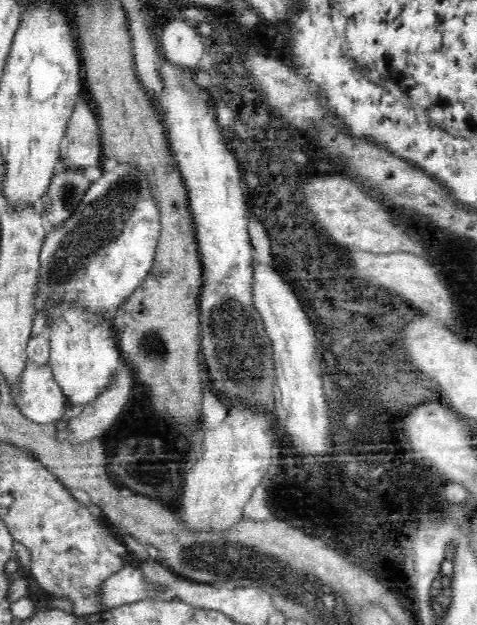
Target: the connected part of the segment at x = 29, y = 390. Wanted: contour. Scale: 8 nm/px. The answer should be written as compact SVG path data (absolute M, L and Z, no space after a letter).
M27 361L16 405L27 419L38 424L51 423L65 413L69 404L55 381L50 364L33 367Z

